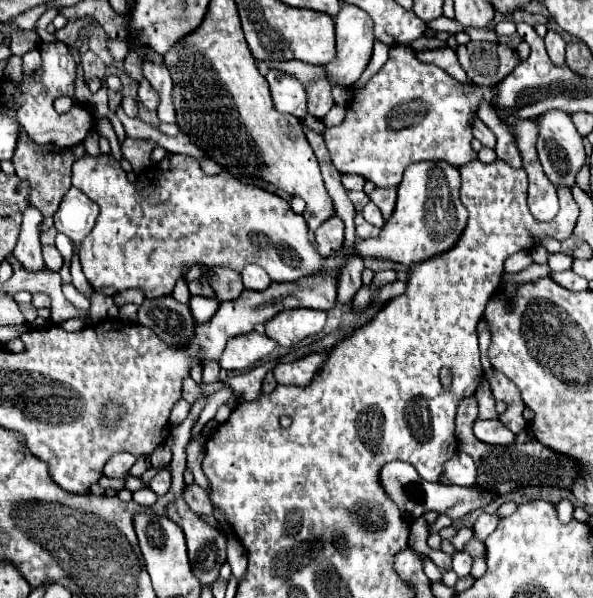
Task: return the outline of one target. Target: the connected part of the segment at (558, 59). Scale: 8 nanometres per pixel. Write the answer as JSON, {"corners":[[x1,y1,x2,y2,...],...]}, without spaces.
{"corners":[[549,30,545,36,545,46,547,46,547,54,551,58,553,64,563,66,565,64,565,40,561,34,557,34,555,30]]}

